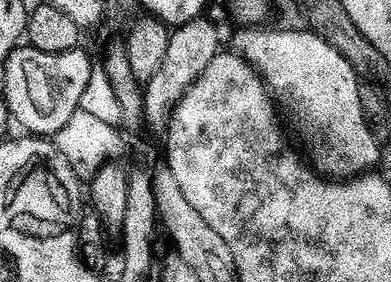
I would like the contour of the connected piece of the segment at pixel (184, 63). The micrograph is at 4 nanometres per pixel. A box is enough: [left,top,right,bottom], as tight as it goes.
[144,17,220,130]

